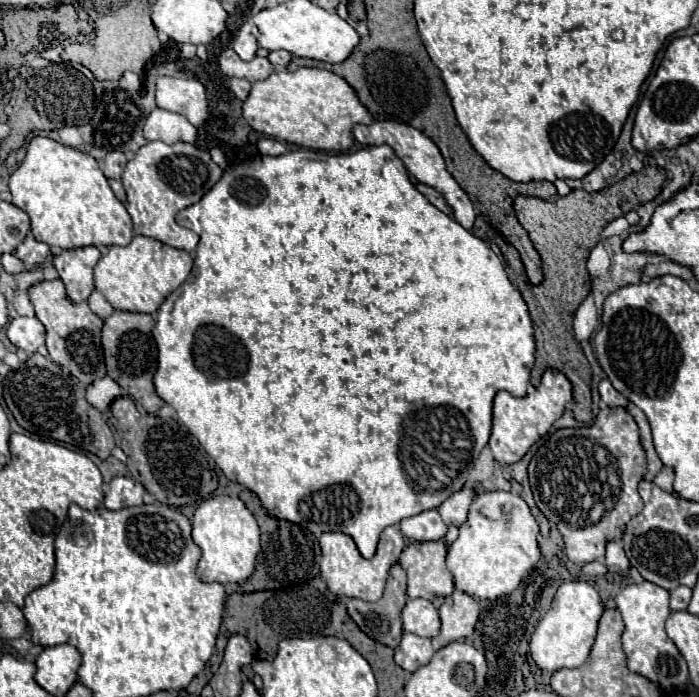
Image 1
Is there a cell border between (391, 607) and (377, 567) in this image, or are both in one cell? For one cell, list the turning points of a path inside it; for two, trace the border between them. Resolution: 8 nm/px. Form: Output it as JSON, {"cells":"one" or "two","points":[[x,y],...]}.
{"cells":"two","points":[[345,599],[362,599],[364,602],[379,601],[383,596],[389,571],[398,562]]}

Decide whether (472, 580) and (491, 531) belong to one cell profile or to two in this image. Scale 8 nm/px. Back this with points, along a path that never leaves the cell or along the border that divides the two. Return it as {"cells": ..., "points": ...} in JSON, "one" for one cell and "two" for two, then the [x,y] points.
{"cells":"one","points":[[482,556]]}

